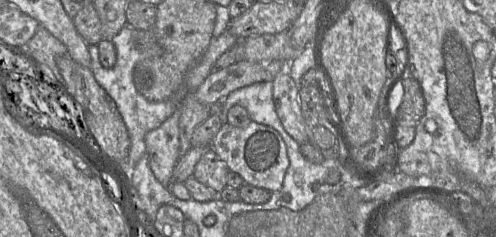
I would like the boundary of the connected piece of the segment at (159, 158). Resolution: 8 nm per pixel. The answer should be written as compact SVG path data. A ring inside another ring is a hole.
M177 108L158 128L145 135L145 145L149 165L156 179L167 185L176 198L190 200L191 194L184 183L172 182L172 173L180 158L179 118L180 109Z

